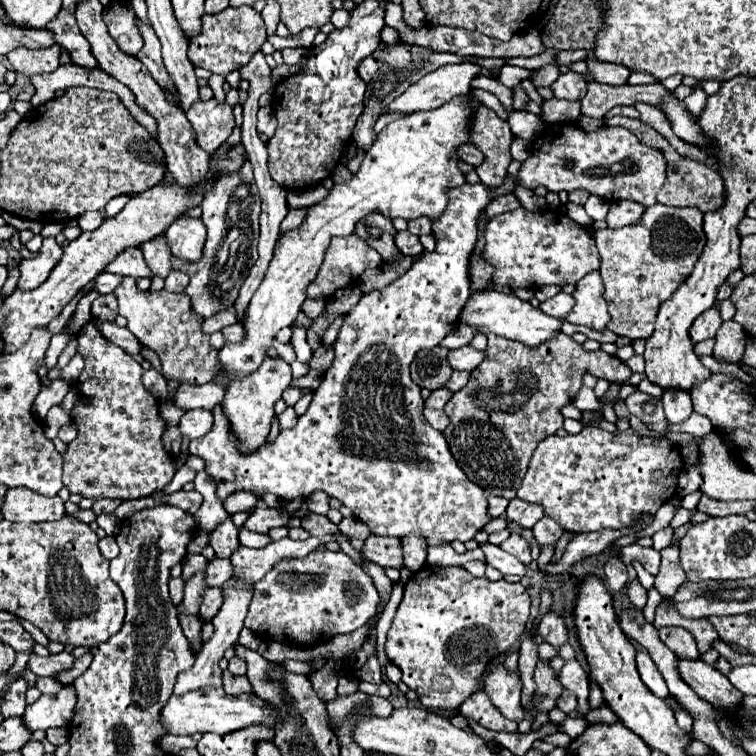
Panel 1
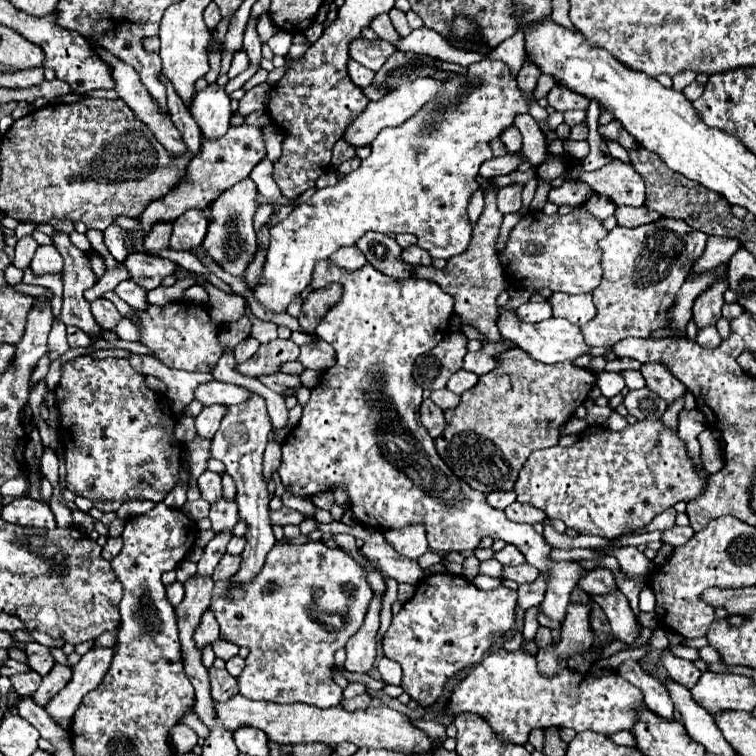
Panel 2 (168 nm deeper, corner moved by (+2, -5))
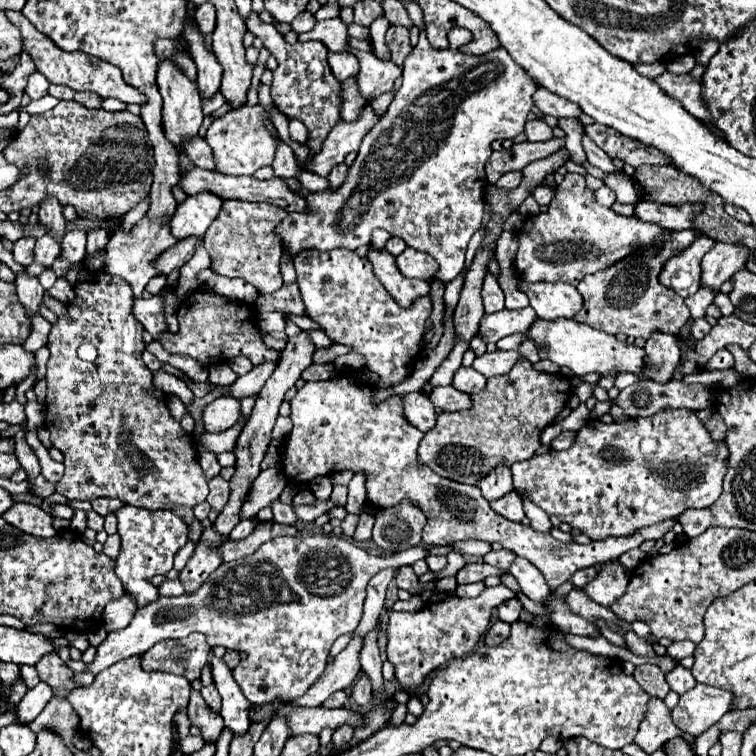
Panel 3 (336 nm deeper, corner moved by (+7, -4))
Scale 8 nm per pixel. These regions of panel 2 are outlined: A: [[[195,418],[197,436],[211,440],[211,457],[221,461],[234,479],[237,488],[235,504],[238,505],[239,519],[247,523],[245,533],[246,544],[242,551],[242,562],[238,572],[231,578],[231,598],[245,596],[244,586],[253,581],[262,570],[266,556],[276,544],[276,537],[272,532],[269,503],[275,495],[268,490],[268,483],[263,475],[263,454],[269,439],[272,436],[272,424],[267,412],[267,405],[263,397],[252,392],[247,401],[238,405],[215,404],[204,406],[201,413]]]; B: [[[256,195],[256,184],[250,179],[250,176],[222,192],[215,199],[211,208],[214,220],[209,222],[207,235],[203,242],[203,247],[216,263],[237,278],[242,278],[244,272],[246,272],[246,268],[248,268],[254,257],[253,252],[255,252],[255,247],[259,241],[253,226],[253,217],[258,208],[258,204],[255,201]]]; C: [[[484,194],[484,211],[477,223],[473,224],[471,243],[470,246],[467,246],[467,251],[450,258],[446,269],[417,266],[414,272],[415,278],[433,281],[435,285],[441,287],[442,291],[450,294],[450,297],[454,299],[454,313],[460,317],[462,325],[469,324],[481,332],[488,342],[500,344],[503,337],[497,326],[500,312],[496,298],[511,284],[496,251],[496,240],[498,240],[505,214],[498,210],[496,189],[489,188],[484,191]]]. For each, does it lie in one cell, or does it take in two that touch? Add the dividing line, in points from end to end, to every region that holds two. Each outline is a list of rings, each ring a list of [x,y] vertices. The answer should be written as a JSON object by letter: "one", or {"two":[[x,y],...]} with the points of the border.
{"A":{"two":[[228,407],[219,424],[212,440]]},"B":"one","C":"one"}

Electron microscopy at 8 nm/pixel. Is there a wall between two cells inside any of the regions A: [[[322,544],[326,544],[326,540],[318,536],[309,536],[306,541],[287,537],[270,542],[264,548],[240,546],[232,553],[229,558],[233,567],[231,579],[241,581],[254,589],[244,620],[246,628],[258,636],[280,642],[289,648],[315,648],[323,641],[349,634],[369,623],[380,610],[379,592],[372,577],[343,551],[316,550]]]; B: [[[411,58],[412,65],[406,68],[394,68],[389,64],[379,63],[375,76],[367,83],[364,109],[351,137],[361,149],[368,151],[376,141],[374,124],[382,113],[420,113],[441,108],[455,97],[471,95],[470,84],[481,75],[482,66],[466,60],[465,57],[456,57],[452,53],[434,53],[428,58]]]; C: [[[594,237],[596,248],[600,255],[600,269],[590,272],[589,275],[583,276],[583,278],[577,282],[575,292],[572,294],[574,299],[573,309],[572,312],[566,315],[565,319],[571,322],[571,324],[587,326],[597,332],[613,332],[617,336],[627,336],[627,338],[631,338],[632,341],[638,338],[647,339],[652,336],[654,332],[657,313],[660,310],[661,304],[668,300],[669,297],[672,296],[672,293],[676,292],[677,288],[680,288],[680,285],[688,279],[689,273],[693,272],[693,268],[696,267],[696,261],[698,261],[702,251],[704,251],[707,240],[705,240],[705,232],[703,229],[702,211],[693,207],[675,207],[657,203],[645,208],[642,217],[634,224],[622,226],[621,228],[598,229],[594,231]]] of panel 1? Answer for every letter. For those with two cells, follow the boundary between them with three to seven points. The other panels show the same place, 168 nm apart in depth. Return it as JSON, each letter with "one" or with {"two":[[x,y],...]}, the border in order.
{"A":{"two":[[315,551],[310,551],[303,557],[281,560],[254,587]]},"B":{"two":[[465,60],[444,63],[426,73],[400,93],[384,109],[385,112]]},"C":{"two":[[599,270],[603,284],[602,295],[610,316],[606,327],[608,331]]}}

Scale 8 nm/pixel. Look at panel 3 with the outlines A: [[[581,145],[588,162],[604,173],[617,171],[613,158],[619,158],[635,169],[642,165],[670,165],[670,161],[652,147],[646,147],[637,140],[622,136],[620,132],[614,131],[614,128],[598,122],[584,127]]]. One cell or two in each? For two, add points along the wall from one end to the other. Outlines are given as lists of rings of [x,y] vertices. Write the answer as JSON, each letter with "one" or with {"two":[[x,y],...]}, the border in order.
{"A":{"two":[[584,130],[597,145],[611,159]]}}

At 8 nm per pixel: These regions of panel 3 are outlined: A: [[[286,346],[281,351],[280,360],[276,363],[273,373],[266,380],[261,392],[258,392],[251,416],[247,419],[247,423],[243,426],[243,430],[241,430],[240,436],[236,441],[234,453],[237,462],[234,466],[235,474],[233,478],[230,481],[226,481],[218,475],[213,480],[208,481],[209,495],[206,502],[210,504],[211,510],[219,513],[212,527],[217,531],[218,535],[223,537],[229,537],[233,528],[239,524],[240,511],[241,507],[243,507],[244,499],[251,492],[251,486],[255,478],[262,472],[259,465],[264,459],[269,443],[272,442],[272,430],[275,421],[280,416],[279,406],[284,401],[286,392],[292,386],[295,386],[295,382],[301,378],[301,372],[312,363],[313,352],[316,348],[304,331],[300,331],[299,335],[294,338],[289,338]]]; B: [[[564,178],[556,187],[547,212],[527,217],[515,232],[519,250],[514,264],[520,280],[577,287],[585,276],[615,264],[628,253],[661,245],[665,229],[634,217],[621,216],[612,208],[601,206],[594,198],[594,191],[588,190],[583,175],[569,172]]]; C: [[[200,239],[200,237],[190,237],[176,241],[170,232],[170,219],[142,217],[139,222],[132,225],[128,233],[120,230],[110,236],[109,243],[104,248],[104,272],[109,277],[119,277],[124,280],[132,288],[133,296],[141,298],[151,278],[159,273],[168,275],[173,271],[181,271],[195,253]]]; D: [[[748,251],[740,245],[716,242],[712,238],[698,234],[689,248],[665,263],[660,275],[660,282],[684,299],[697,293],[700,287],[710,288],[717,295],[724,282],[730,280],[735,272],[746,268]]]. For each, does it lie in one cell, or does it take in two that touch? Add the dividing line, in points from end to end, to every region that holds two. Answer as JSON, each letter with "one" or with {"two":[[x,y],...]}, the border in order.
{"A":{"two":[[230,481],[228,502],[219,513]]},"B":"one","C":{"two":[[177,243],[165,249],[151,263],[158,273]]},"D":{"two":[[716,242],[702,256],[699,262],[700,286]]}}

